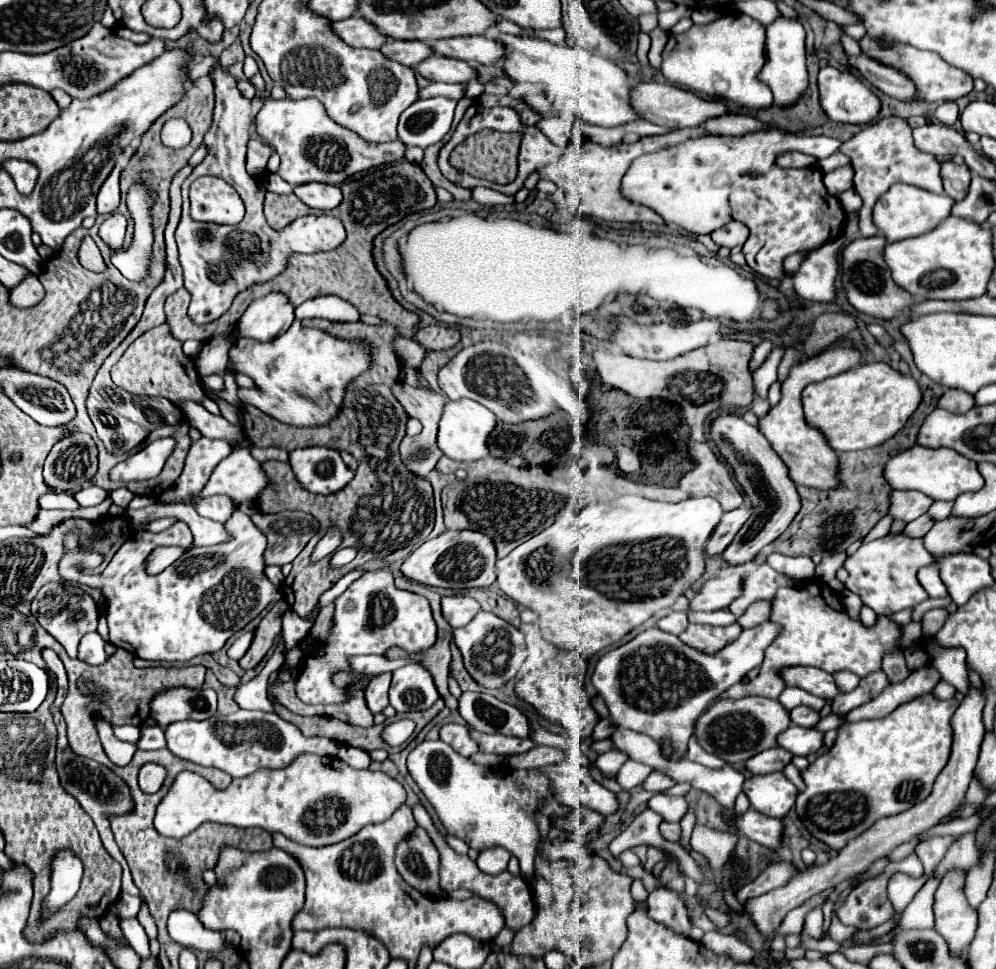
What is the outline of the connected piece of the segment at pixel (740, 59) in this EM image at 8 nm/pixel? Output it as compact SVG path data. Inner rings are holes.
M731 11L707 25L693 25L687 33L673 35L673 39L671 43L669 35L661 63L661 71L669 83L749 109L761 109L773 103L771 89L757 79L765 65L765 27L759 21L745 13Z

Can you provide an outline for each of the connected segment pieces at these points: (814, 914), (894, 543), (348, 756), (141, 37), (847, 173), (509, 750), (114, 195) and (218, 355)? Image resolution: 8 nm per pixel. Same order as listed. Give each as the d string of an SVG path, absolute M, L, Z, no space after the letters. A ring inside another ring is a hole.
M816 907L807 913L802 932L814 939L823 939L823 912L821 907Z
M889 533L877 541L861 545L855 555L847 557L845 569L849 571L849 579L845 581L845 587L857 593L863 603L871 607L877 615L891 615L901 609L913 609L928 598L926 591L917 581L917 571L931 563L933 557L923 547L921 539L911 539L903 533Z
M343 745L343 747L339 749L337 757L339 757L341 761L349 763L349 765L355 767L355 769L367 769L369 763L371 763L369 753L361 751L361 749L355 749L355 747L351 747L351 745Z
M119 27L119 29L117 29L117 35L129 39L129 41L133 41L133 43L147 43L147 41L149 41L149 35L147 35L147 33L135 33L135 31L127 29L127 27Z
M843 165L839 169L833 169L829 173L825 173L825 185L827 185L827 191L831 191L831 195L839 195L847 189L853 187L853 169L851 165Z
M469 727L469 735L471 739L479 745L481 753L495 753L495 755L519 755L519 753L527 753L535 747L535 743L527 743L527 739L517 739L517 737L507 737L507 735L487 735L487 733L479 733L477 729Z
M117 165L97 194L96 208L98 214L109 215L119 207L119 175L121 175L121 171L123 171L123 167Z
M217 337L203 345L197 365L199 377L207 377L213 373L223 373L227 369L227 349L233 345L233 337Z

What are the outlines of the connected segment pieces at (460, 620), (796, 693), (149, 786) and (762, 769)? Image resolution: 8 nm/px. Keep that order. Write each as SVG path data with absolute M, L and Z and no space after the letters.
M465 595L441 597L441 607L443 607L443 617L451 627L465 627L481 611L479 603L473 597Z
M787 687L787 689L779 695L779 701L781 701L781 705L783 705L785 709L789 709L789 711L795 709L795 707L799 707L799 705L809 705L809 707L813 707L815 711L821 711L821 707L825 705L825 701L823 701L821 697L815 697L815 695L803 691L803 689L797 689L797 687Z
M147 763L143 765L139 770L138 783L139 787L145 791L145 793L157 793L165 781L165 767L161 765L155 765L155 763Z
M773 747L767 749L763 753L757 753L755 757L751 757L745 765L753 775L767 775L767 773L775 773L775 771L783 771L783 767L787 763L791 763L793 755L787 753L787 749L783 747Z

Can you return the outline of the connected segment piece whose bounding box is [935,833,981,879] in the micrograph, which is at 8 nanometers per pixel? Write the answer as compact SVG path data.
M965 833L961 837L957 837L957 841L951 843L951 847L947 849L945 857L941 859L941 863L937 865L937 879L941 879L949 869L953 867L961 867L961 869L969 869L979 861L979 851L977 851L977 843L975 843L975 835L973 833Z

